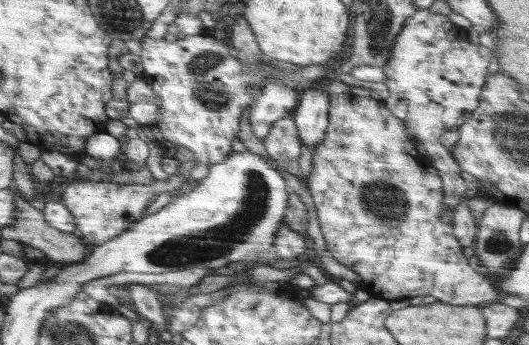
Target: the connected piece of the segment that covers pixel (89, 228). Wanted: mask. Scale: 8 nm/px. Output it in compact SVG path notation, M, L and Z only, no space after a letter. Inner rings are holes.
M175 173L163 181L155 179L150 184L140 182L118 184L111 181L89 182L88 180L68 183L62 192L61 202L74 216L75 224L80 230L81 240L96 246L108 242L112 237L128 230L130 225L140 220L145 214L145 208L153 202L159 194L178 189L183 185L188 174Z

